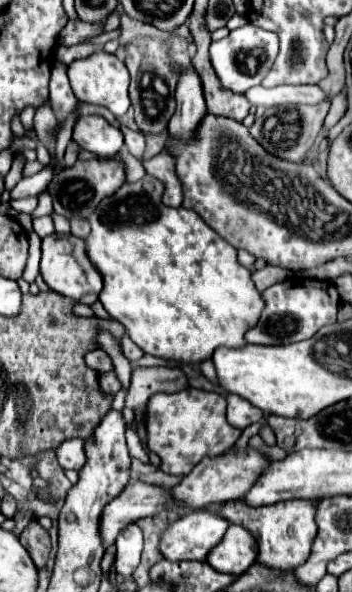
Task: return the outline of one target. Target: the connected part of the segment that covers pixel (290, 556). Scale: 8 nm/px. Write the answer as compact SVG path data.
M237 499L237 501L209 505L207 511L213 511L219 517L227 519L229 523L249 529L257 541L261 541L263 537L263 543L259 543L257 563L269 565L273 569L295 569L301 563L305 563L305 557L309 557L311 553L311 545L317 535L317 523L315 523L317 505L319 499L291 499L257 509L257 507L249 507L243 499Z

